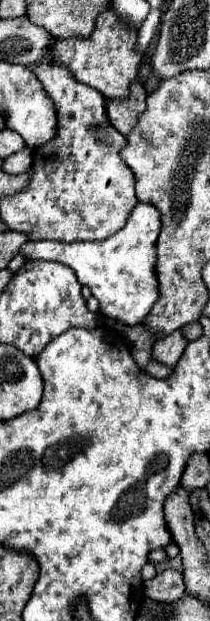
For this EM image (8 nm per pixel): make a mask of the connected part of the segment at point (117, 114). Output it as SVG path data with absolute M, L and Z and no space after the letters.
M138 81L132 83L128 101L120 101L120 99L108 101L110 121L122 135L128 135L134 129L134 125L138 123L140 111L144 109L146 109L146 91Z

